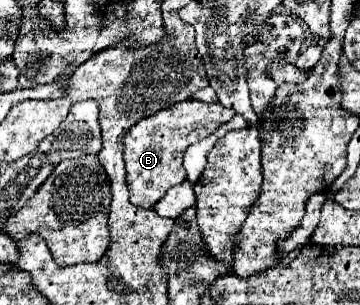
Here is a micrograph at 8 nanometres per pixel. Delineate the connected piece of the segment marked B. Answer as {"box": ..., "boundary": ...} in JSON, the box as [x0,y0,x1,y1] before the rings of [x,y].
{"box":[125,99,235,209],"boundary":[[[187,99],[143,121],[137,121],[125,135],[125,165],[127,165],[127,185],[131,189],[131,203],[141,209],[153,209],[153,205],[167,193],[167,189],[185,181],[183,169],[185,149],[191,143],[213,133],[233,115],[235,111],[225,109],[221,103],[201,103],[195,99]]]}

